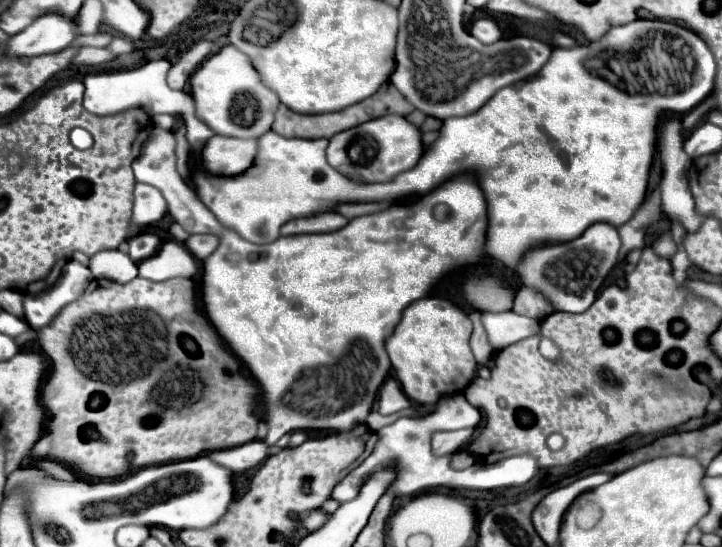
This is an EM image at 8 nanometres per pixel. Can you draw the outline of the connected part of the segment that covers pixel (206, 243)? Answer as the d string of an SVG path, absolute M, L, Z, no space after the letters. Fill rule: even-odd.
M190 235L184 245L194 253L196 259L204 259L216 249L216 235Z

